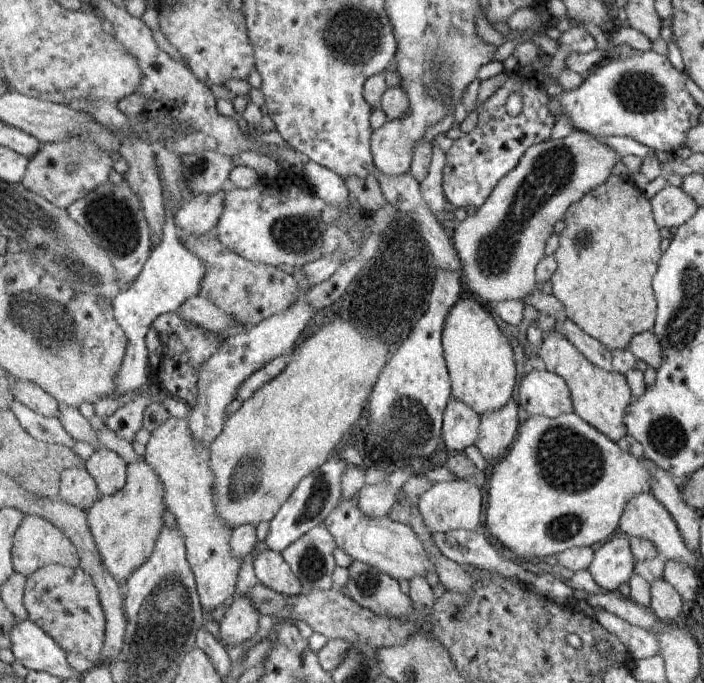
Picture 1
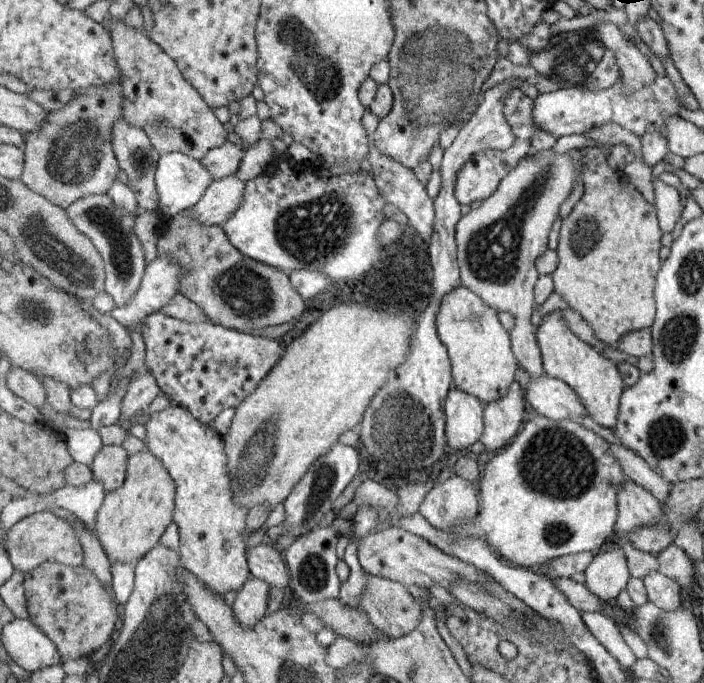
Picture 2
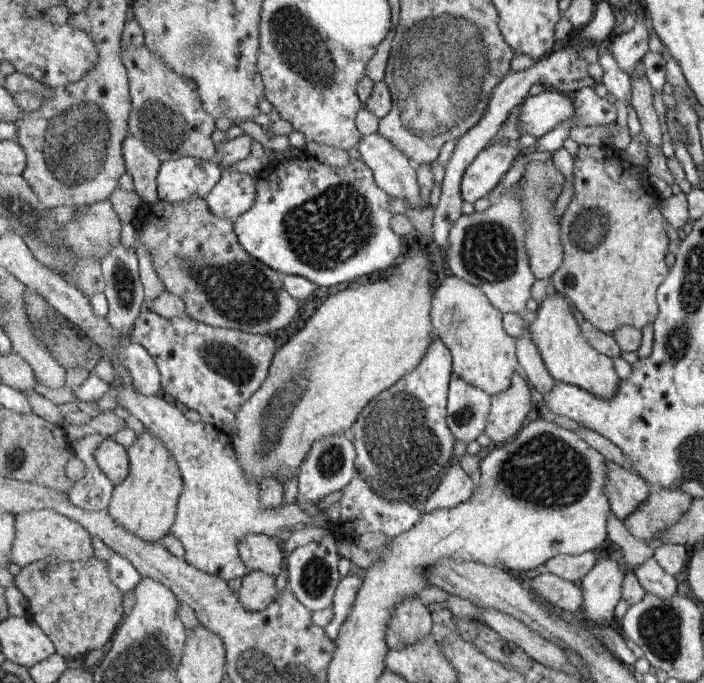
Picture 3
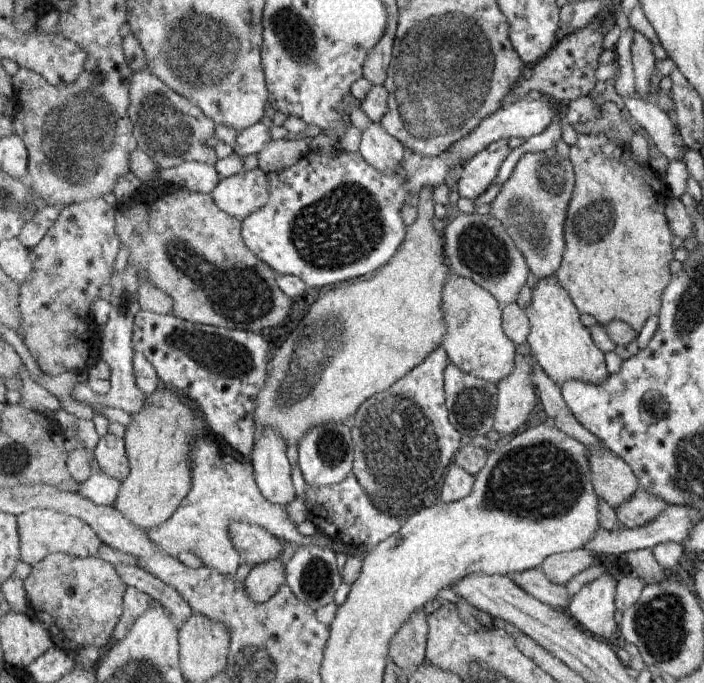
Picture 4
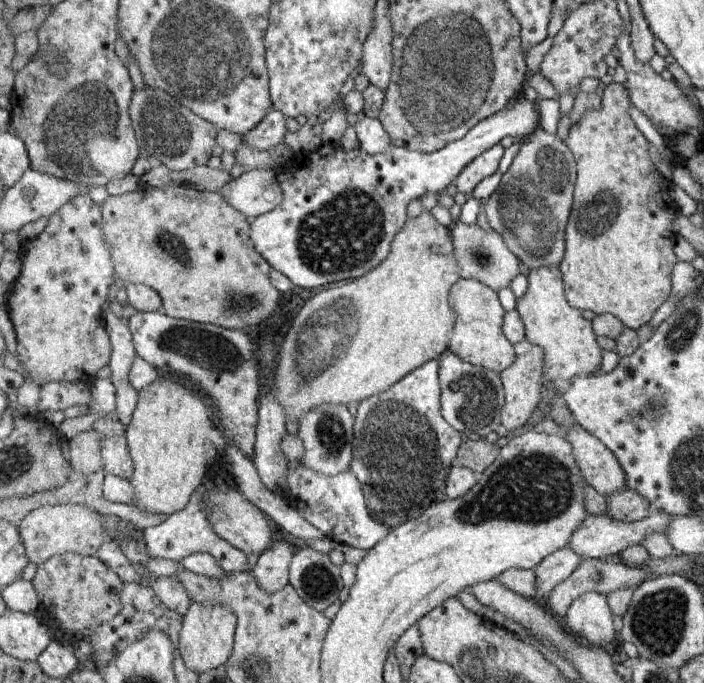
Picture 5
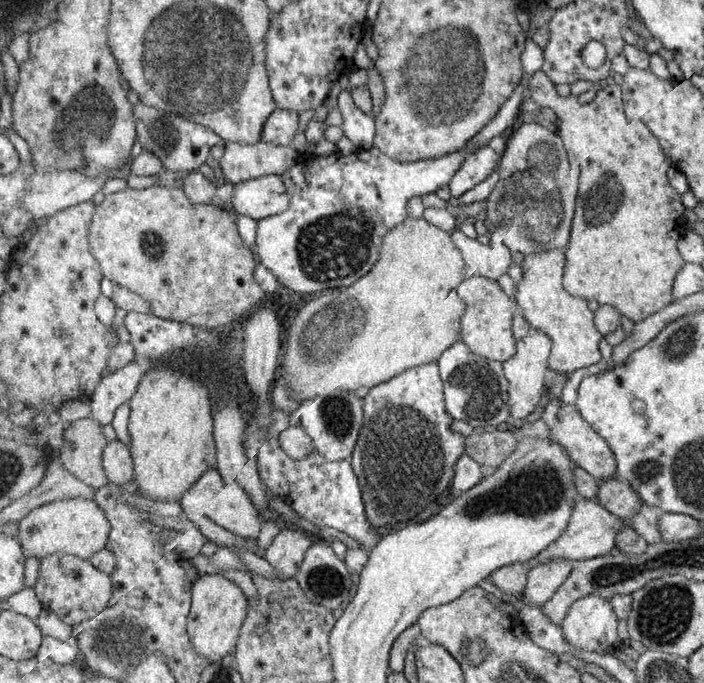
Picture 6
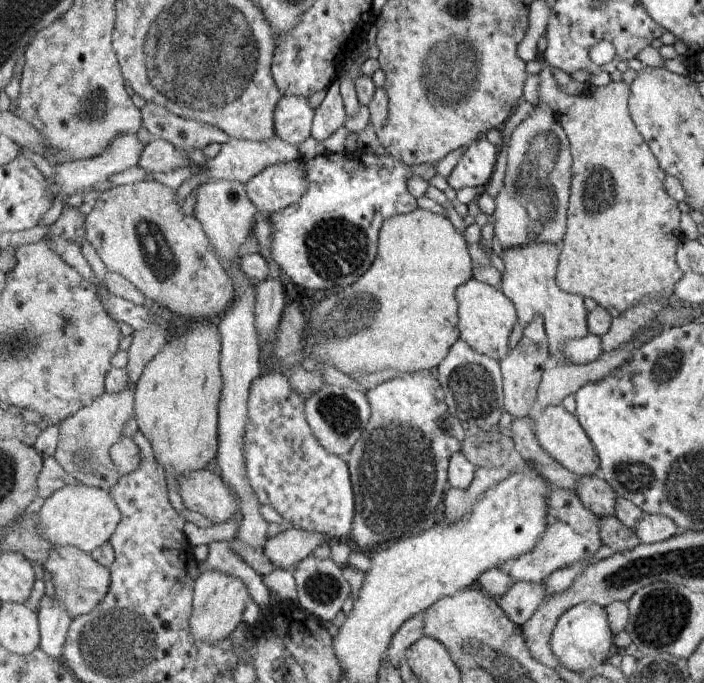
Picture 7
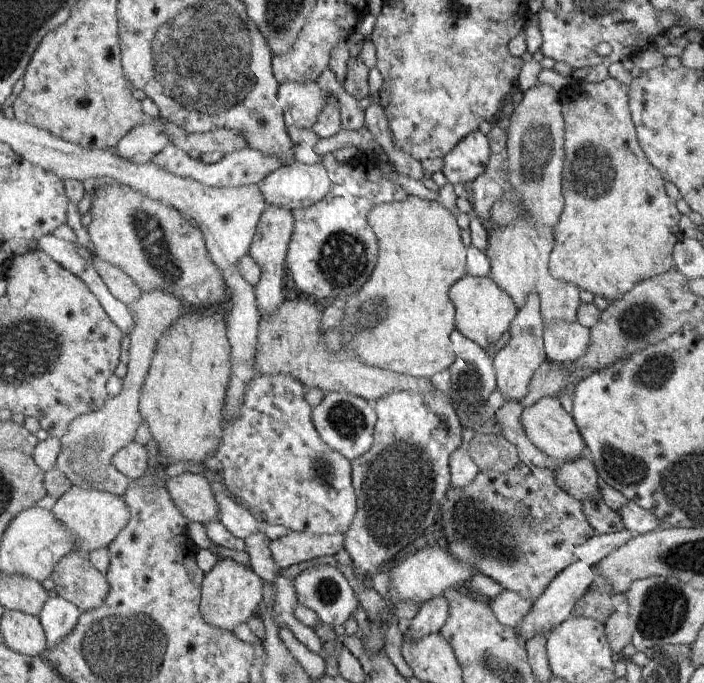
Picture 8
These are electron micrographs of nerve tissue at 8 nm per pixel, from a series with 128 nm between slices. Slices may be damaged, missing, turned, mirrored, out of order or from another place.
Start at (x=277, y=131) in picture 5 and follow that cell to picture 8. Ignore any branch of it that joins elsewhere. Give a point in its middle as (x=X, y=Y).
(x=300, y=105)

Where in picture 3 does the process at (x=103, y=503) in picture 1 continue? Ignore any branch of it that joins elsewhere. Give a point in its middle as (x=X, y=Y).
(x=146, y=503)

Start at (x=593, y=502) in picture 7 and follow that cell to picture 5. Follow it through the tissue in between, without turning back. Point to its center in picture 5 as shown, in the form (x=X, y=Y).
(x=627, y=506)

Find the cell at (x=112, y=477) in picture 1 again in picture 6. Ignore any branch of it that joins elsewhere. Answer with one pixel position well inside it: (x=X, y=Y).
(x=119, y=464)

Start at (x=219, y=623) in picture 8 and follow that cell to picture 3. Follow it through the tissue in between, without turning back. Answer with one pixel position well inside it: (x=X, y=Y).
(x=204, y=666)

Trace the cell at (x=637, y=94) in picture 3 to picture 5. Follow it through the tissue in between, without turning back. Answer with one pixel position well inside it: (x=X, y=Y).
(x=643, y=37)

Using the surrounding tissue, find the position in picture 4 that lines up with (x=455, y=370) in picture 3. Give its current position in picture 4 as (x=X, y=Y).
(x=455, y=370)

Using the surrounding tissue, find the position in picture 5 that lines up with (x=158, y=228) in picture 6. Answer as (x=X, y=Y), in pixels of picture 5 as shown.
(x=162, y=224)

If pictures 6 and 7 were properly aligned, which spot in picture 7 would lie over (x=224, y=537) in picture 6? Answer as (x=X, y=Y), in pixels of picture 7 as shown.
(x=220, y=541)

